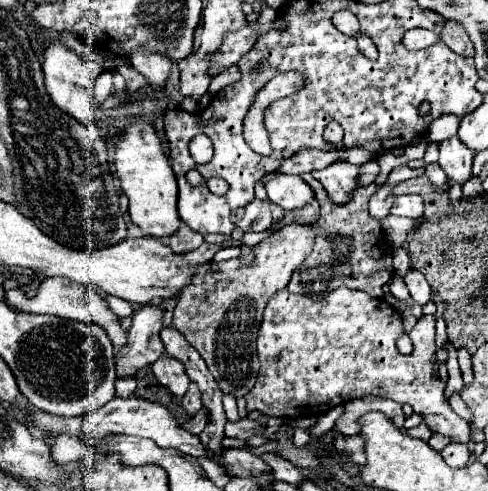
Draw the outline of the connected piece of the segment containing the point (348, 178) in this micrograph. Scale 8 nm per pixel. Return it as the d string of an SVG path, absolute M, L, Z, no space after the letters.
M336 162L324 170L312 172L312 176L324 186L332 202L336 204L346 204L352 198L352 192L358 188L358 176L360 176L360 166L348 164L348 162Z

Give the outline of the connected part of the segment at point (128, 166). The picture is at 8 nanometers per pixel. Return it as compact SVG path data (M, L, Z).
M132 120L126 126L124 134L114 140L116 150L112 154L116 174L120 178L120 186L124 194L130 198L130 220L136 224L144 238L166 238L178 232L182 220L178 216L178 184L172 172L168 156L162 152L160 138L156 130L148 126L144 120Z

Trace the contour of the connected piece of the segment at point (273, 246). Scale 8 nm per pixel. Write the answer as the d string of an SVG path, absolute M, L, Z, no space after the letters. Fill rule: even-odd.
M288 224L252 248L252 264L242 264L238 258L226 262L206 262L200 266L200 270L196 270L192 286L180 294L172 326L188 340L192 348L198 350L224 394L242 398L254 388L260 370L256 336L264 306L272 294L286 288L296 266L300 266L300 262L312 250L312 242L314 230L310 224Z

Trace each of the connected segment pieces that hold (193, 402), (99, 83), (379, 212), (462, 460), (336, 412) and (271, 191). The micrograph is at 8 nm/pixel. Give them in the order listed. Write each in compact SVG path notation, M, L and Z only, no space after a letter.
M192 382L188 388L188 394L182 398L182 408L186 410L188 416L196 416L202 410L202 402L200 402L200 390L196 390L196 384Z
M102 72L102 74L100 74L100 78L96 80L96 86L94 86L94 90L92 90L94 104L102 104L102 102L108 98L108 94L110 94L110 90L112 90L112 78L114 78L112 72Z
M380 186L380 188L370 196L370 202L368 202L368 208L370 208L372 218L376 218L376 220L386 218L386 216L390 214L392 202L394 202L392 186Z
M450 444L448 448L442 450L442 456L446 458L446 462L452 466L452 468L464 468L470 460L470 450L466 444Z
M340 405L321 414L317 423L309 428L310 433L314 436L320 436L328 432L333 428L336 420L342 415L343 411L343 406Z
M280 174L266 182L266 192L270 202L282 206L284 210L302 208L314 200L312 188L300 176Z

